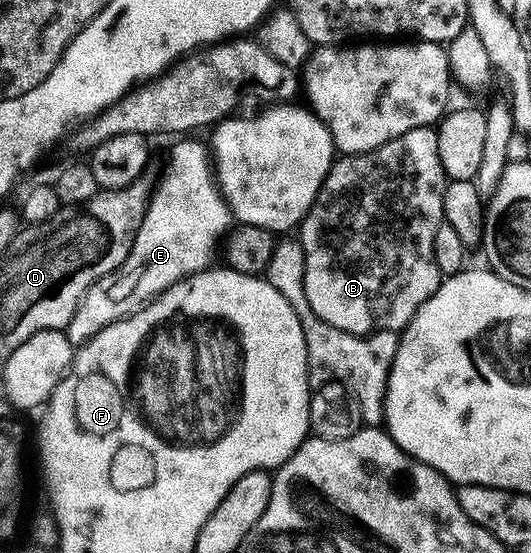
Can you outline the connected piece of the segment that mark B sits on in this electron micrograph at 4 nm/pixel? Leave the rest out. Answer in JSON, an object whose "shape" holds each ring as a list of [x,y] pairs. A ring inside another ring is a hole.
{"shape":[[[432,126],[415,128],[398,138],[387,140],[373,152],[354,152],[333,159],[332,169],[326,174],[310,210],[298,225],[298,239],[306,258],[306,274],[304,275],[306,302],[310,302],[310,310],[314,310],[314,314],[318,314],[322,322],[354,336],[371,336],[373,332],[399,333],[411,322],[418,306],[422,306],[422,302],[426,302],[426,298],[430,298],[438,290],[442,279],[438,266],[434,262],[434,234],[438,231],[438,226],[444,223],[445,183],[442,158],[438,158],[436,128]]]}

